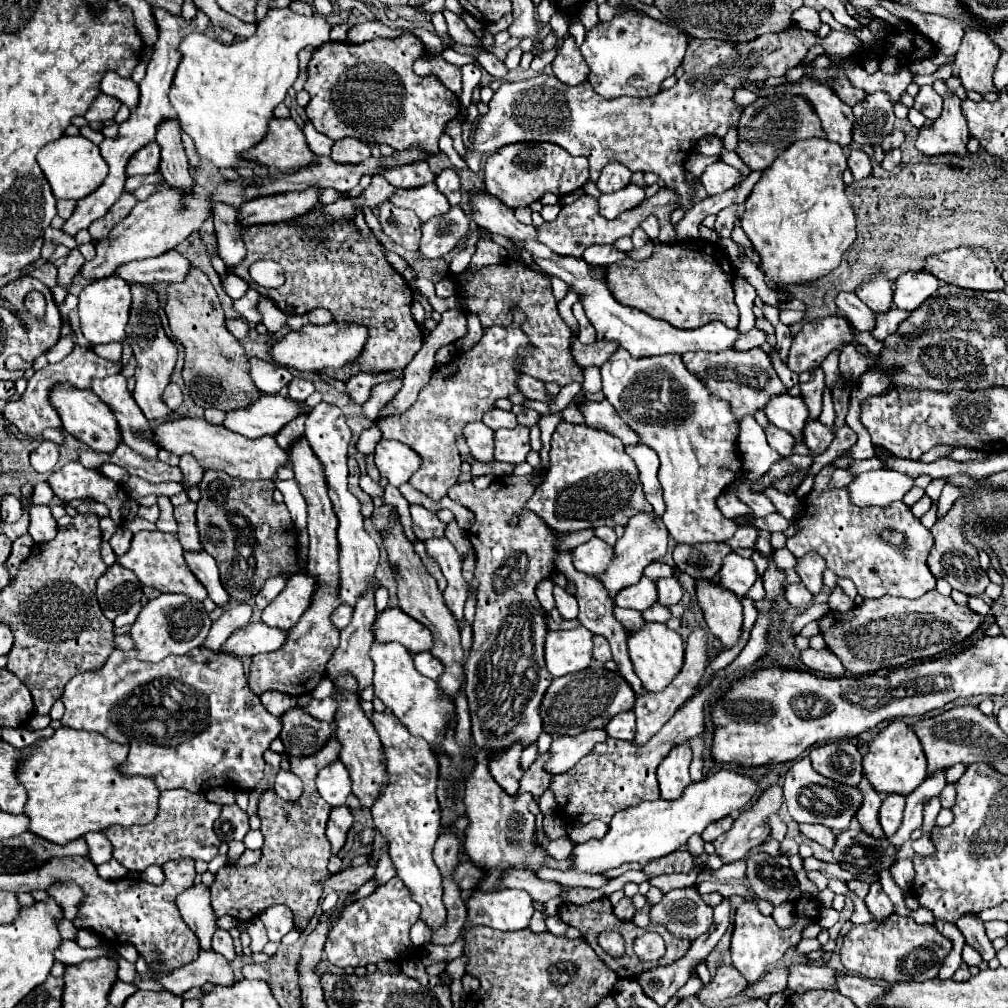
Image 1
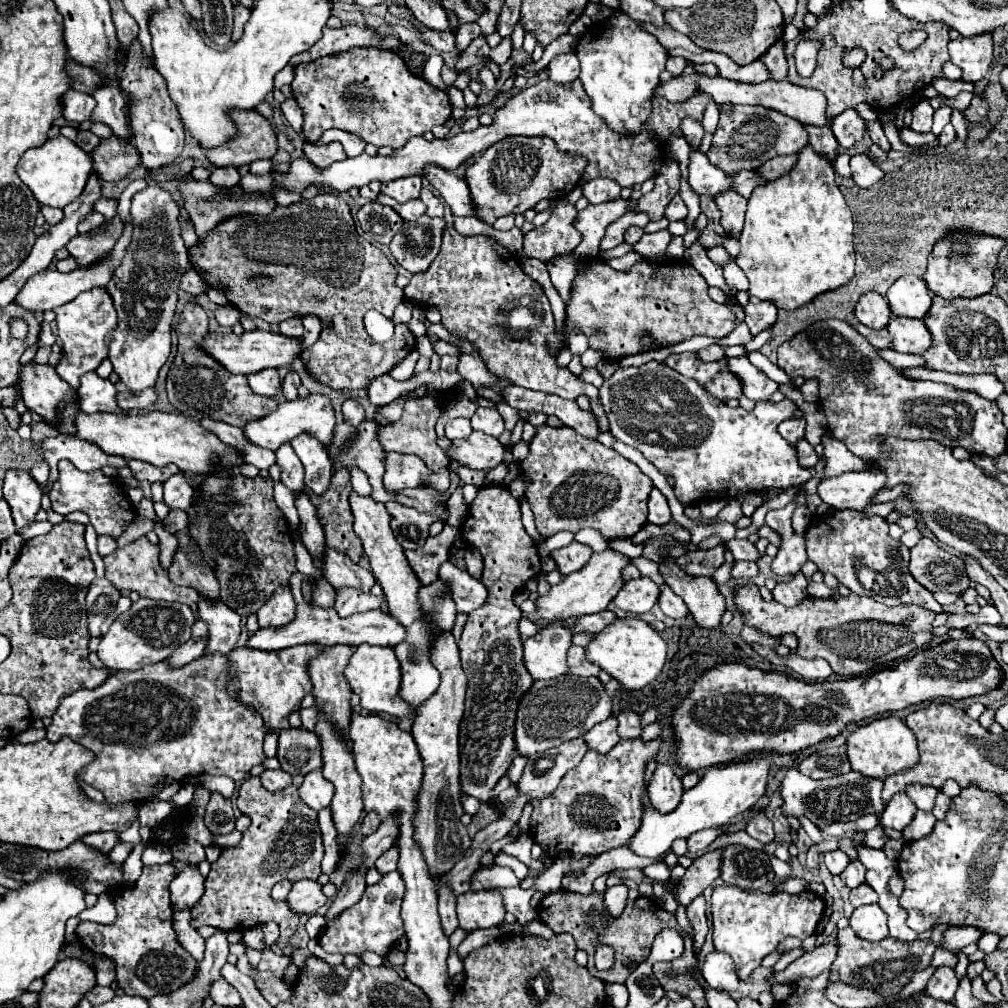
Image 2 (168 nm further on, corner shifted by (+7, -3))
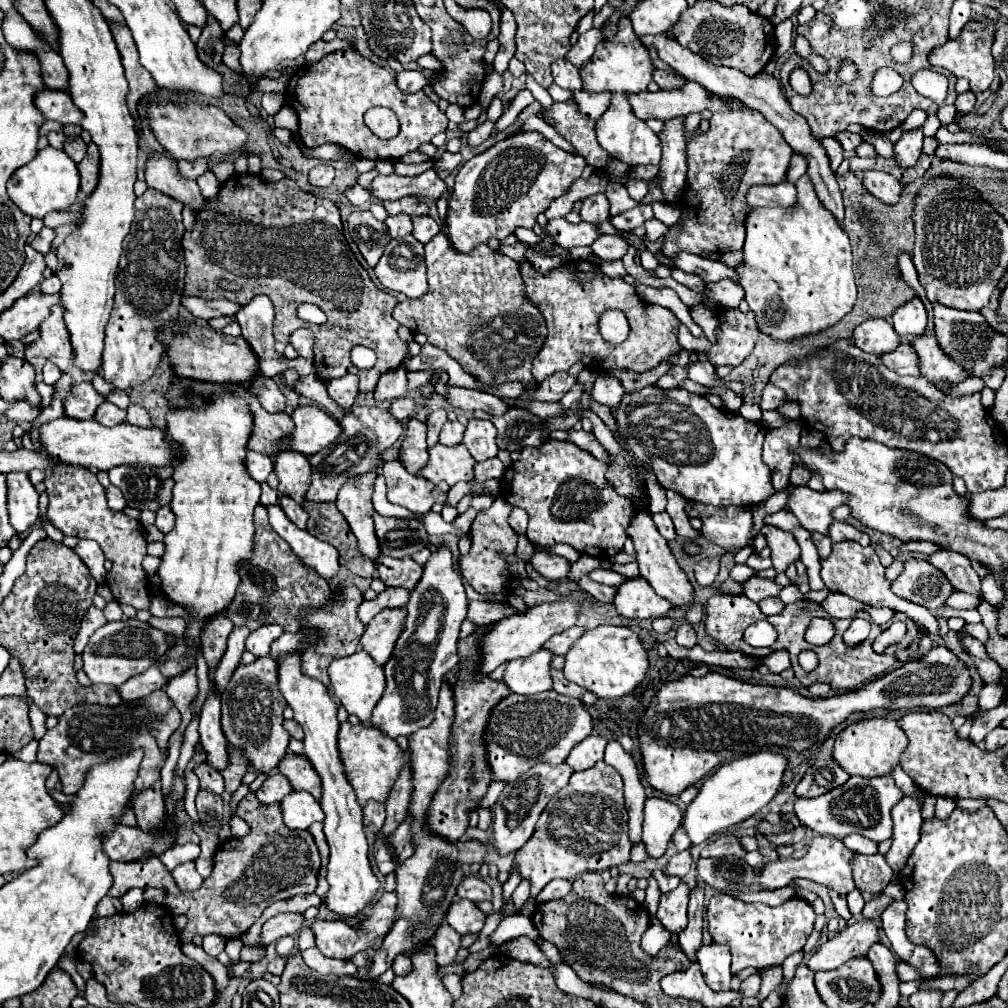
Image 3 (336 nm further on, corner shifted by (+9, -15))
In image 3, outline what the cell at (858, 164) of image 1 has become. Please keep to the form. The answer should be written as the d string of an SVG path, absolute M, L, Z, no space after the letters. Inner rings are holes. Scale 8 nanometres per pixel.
M864 170L862 176L864 176L864 178L862 178L862 184L866 186L866 190L868 190L870 194L874 194L876 198L888 202L888 204L896 202L896 198L898 198L900 192L902 192L902 184L900 184L894 176L886 174L886 172Z

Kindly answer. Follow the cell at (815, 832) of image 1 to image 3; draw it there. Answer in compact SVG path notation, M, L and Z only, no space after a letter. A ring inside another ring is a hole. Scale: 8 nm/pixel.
M830 890L830 898L832 898L832 902L834 902L834 908L836 908L836 912L844 918L844 920L850 920L850 910L848 910L848 906L846 906L846 896L844 894L838 894L838 892L834 892L834 890Z

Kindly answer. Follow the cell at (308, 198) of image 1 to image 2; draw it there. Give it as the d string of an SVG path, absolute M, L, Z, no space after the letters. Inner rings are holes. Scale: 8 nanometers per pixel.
M182 178L180 184L178 184L178 192L184 200L184 208L196 228L196 234L198 238L204 238L218 222L222 222L224 218L228 216L234 216L234 214L270 214L276 206L276 202L272 198L236 198L232 194L228 194L226 188L218 188L214 186L212 182L200 182L200 180L192 180L192 178Z

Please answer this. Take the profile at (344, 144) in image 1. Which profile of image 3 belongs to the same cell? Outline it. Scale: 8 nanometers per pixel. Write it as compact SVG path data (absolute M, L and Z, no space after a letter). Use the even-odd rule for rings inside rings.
M320 164L316 168L310 170L308 174L308 180L312 186L320 186L320 188L326 188L332 184L334 180L334 168L330 164Z

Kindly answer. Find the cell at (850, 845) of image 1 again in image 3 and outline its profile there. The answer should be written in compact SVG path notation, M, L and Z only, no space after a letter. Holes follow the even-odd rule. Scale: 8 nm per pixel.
M854 888L850 894L848 894L848 908L852 914L860 914L862 912L862 906L864 906L864 898L862 894Z

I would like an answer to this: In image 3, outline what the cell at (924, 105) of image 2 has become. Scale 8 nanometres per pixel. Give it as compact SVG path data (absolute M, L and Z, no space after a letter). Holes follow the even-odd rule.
M914 128L902 134L902 138L894 144L894 152L896 152L896 160L902 168L914 166L916 160L922 154L922 140L924 140L924 132L922 128Z

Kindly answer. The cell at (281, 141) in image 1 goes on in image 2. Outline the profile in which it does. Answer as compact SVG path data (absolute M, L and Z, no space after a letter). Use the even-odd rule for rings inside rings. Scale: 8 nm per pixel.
M230 110L230 118L236 122L236 136L226 144L212 150L204 150L206 158L214 166L242 166L256 158L274 158L276 136L268 120L256 110Z

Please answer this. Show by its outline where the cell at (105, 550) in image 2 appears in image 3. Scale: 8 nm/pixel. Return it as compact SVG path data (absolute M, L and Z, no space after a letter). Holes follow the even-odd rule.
M80 540L78 546L74 548L78 552L78 556L82 558L82 562L88 566L92 578L98 584L106 582L106 568L104 568L104 552L102 548L94 542L94 540Z

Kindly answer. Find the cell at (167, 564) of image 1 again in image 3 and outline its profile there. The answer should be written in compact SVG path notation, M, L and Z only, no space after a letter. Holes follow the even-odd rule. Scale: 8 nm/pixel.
M58 464L58 468L52 470L52 476L44 482L50 498L46 514L50 524L62 530L66 536L96 540L102 546L106 558L114 562L106 578L106 584L112 590L114 600L120 604L130 604L136 610L150 610L148 578L142 568L142 558L146 556L146 538L142 524L138 520L128 518L124 512L112 510L108 506L104 486L98 482L96 474L92 474L86 468Z

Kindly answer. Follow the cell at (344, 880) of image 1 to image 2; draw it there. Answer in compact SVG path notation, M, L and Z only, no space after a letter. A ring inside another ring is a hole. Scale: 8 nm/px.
M298 880L286 896L286 902L292 912L314 914L320 906L326 904L322 886L314 880Z

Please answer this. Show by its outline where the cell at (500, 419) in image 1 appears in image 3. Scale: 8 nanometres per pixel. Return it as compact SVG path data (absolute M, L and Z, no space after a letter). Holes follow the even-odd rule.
M470 420L464 432L464 444L468 452L478 460L488 460L498 454L498 444L496 444L496 428L490 420Z

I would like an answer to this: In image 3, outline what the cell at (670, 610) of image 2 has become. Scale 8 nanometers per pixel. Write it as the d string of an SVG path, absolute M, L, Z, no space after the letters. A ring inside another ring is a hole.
M684 622L684 624L680 624L676 628L676 642L680 646L686 646L686 648L690 648L690 646L696 644L696 632L694 632L694 628L688 622Z

